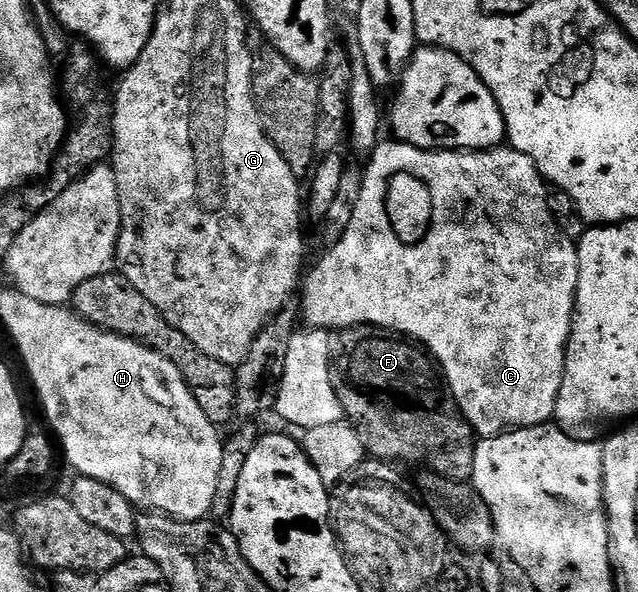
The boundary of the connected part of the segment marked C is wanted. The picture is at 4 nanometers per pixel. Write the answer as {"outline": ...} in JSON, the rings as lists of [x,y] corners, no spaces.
{"outline":[[[394,141],[395,143],[380,142],[375,147],[373,154],[370,156],[371,164],[367,167],[367,176],[363,179],[363,185],[359,189],[360,199],[357,201],[356,213],[353,221],[349,224],[343,239],[338,244],[332,246],[327,252],[328,255],[310,271],[305,279],[305,287],[307,289],[303,295],[303,315],[307,318],[306,326],[308,328],[327,329],[325,327],[339,327],[338,329],[346,329],[349,327],[386,327],[388,331],[396,332],[404,337],[410,337],[412,340],[418,341],[434,358],[437,360],[445,378],[448,387],[455,395],[455,400],[459,402],[459,408],[463,410],[463,416],[471,422],[471,427],[475,431],[476,436],[490,437],[493,435],[501,435],[504,431],[509,431],[517,427],[538,427],[546,424],[548,420],[555,414],[555,406],[557,405],[557,397],[561,393],[561,385],[563,384],[563,374],[567,368],[569,358],[569,344],[571,341],[571,322],[575,320],[575,294],[577,293],[577,285],[579,284],[579,249],[576,240],[571,239],[559,227],[559,222],[555,219],[555,214],[551,211],[551,195],[549,194],[549,184],[543,178],[543,174],[539,172],[538,163],[533,162],[525,153],[515,150],[510,145],[500,145],[490,148],[486,151],[426,151],[420,147],[414,147],[411,143],[402,141]]]}

